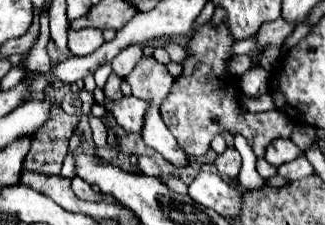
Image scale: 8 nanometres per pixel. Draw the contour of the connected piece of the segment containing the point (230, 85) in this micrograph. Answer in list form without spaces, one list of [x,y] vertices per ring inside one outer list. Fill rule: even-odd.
[[[205,24],[191,38],[187,46],[189,58],[183,62],[185,70],[179,78],[175,78],[171,92],[161,104],[161,116],[187,156],[203,156],[209,150],[211,138],[215,134],[221,134],[223,130],[241,132],[251,144],[255,156],[263,156],[265,148],[275,138],[291,138],[291,132],[295,128],[295,124],[279,110],[259,114],[247,112],[245,116],[237,112],[237,104],[233,98],[237,90],[237,78],[227,74],[225,70],[225,62],[231,58],[231,44],[233,38],[229,38],[229,32],[223,24],[219,28],[211,28],[209,24]]]

